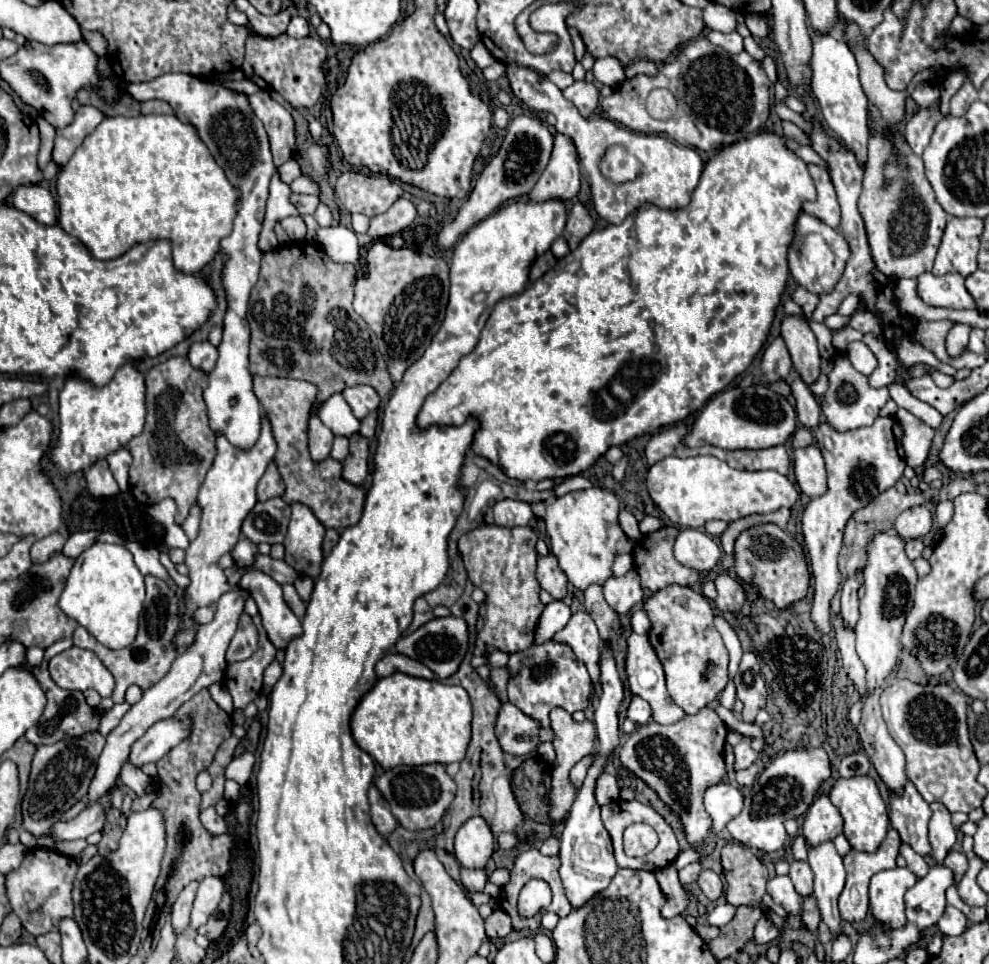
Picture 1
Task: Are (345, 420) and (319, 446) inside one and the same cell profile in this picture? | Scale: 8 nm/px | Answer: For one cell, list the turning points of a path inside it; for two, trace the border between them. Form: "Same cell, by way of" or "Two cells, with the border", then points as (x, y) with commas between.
Two cells, with the border (320, 404), (320, 408), (318, 408), (319, 419), (321, 419), (321, 421), (336, 436)

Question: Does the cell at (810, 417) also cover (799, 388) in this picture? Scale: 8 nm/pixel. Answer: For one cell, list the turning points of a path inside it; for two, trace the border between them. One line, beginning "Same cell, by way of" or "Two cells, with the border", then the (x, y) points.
Same cell, by way of (814, 414)

